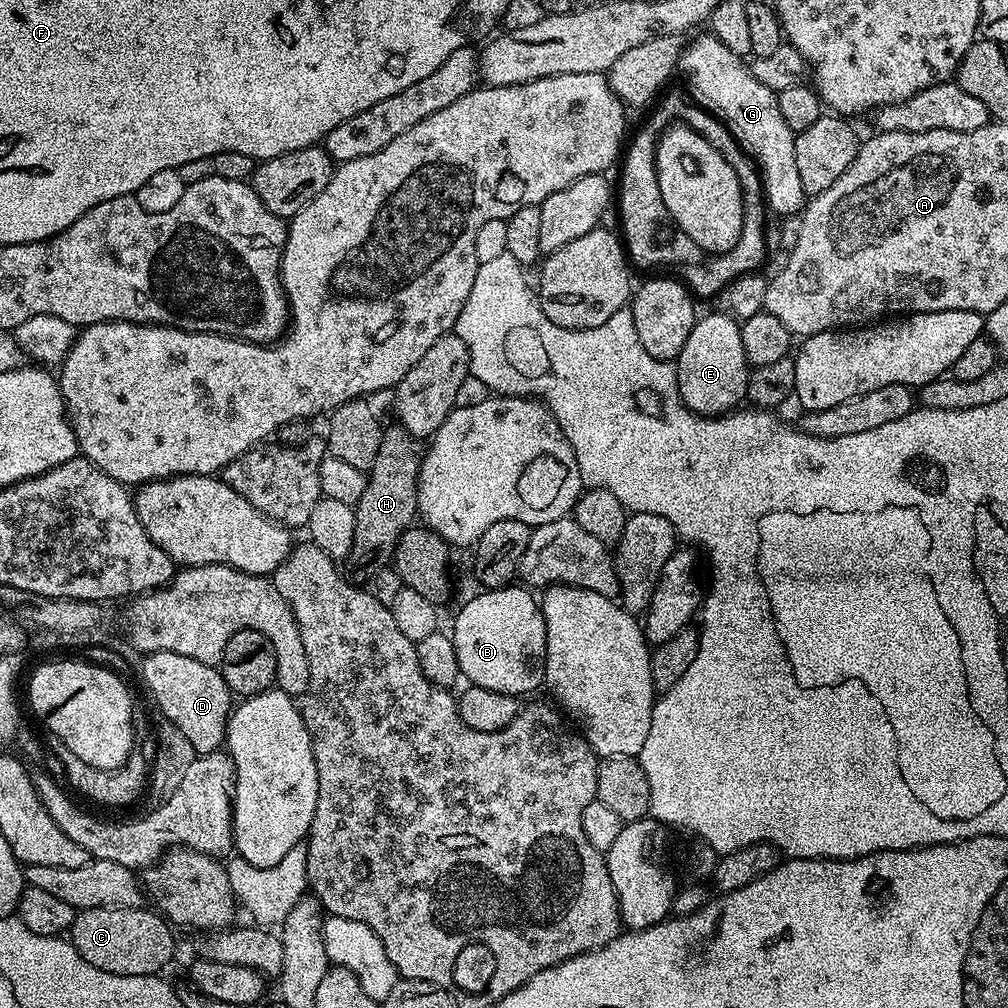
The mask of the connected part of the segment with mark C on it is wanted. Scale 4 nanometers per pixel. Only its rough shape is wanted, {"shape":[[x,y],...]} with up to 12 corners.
{"shape":[[82,908],[72,945],[98,970],[154,976],[176,952],[159,911]]}

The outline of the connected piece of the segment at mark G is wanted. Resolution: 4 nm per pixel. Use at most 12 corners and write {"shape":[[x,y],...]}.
{"shape":[[717,36],[679,71],[760,170],[767,207],[806,197],[778,98]]}

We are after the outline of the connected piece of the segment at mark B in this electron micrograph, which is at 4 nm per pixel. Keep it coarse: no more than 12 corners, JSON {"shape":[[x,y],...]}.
{"shape":[[527,587],[477,591],[450,627],[469,685],[545,683],[546,622]]}

